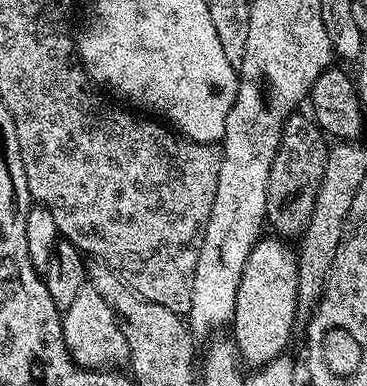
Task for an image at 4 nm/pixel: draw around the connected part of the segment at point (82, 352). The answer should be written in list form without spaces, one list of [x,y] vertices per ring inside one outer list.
[[[87,284],[80,288],[74,302],[64,311],[62,316],[64,344],[72,356],[72,360],[85,370],[104,370],[122,368],[129,363],[128,340],[124,340],[124,332],[120,332],[118,318],[110,305],[96,292],[96,288]]]

